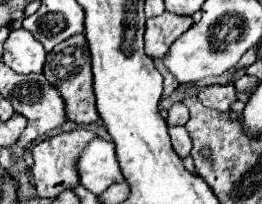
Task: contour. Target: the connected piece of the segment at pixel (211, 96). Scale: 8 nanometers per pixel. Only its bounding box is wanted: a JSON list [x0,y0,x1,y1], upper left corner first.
[198,84,236,112]

